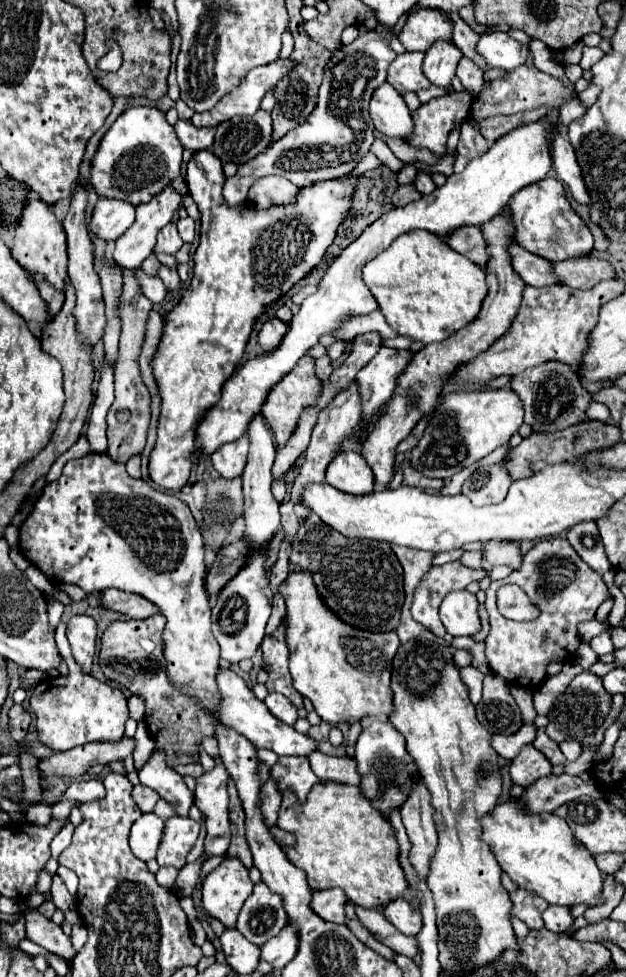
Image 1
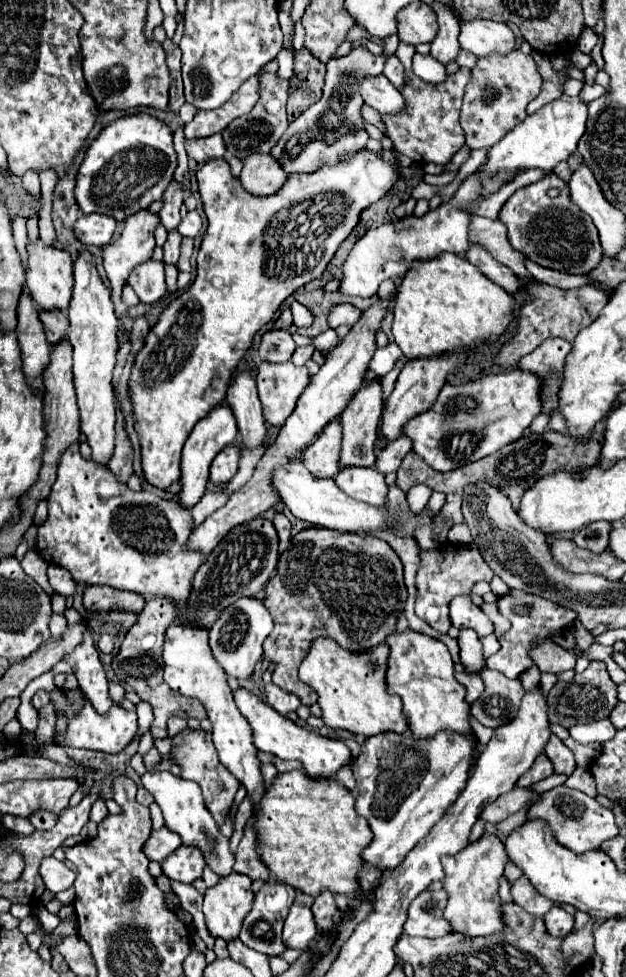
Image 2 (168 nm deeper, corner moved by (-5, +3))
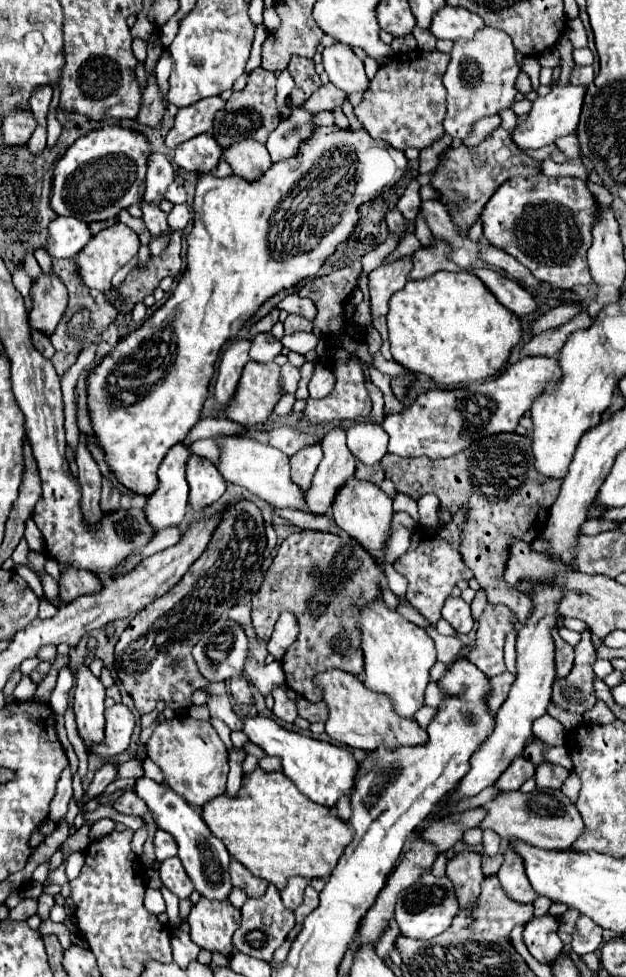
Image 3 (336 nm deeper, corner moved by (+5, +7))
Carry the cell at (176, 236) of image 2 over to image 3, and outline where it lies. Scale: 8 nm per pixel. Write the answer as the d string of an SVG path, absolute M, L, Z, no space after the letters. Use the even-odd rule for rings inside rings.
M145 201L139 203L141 207L141 219L145 223L145 227L149 229L151 235L161 235L163 231L167 231L167 213L163 213L157 205L147 205Z

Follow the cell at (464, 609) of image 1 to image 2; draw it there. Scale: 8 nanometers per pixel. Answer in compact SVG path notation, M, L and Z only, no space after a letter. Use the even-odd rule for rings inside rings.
M457 595L451 601L451 623L457 629L473 629L479 637L493 633L493 623L489 617L477 607L469 595Z

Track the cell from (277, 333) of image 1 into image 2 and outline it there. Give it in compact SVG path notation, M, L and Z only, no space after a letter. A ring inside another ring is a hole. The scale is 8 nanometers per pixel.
M271 329L263 335L259 345L259 355L263 361L269 363L283 363L289 361L295 351L295 341L289 331L285 329Z

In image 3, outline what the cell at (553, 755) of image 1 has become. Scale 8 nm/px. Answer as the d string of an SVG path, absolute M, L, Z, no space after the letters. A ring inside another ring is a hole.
M547 763L537 765L535 779L537 779L537 787L541 789L561 789L567 777L569 777L569 771L563 767L547 765Z

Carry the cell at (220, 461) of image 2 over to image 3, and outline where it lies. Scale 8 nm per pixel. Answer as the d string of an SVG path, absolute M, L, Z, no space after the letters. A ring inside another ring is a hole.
M195 455L187 459L187 483L189 483L189 505L197 513L213 505L225 493L227 487L223 475L219 475L215 465Z

